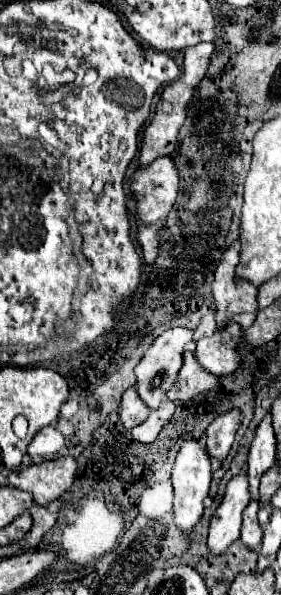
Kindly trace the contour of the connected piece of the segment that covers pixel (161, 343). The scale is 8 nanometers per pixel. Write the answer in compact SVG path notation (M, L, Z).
M174 327L164 331L160 337L156 337L152 341L152 345L146 349L144 357L140 359L140 363L136 365L134 373L136 373L136 391L140 395L140 399L150 407L150 409L158 409L158 405L162 403L162 399L166 397L168 387L172 387L172 383L176 381L178 369L182 365L182 353L186 349L186 343L192 341L192 331L184 329L184 327Z

